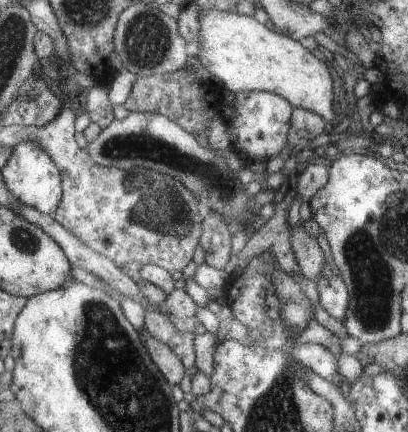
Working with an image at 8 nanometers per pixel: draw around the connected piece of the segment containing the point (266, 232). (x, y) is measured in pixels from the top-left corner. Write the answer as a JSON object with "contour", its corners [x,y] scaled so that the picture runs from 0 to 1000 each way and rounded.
{"contour":[[[679,454],[674,458],[669,470],[669,495],[652,509],[652,521],[632,525],[625,539],[610,546],[593,579],[586,581],[583,588],[569,590],[564,604],[554,609],[554,618],[549,618],[547,625],[559,632],[561,641],[588,637],[593,627],[603,623],[603,613],[608,613],[627,590],[652,581],[652,576],[662,576],[676,595],[686,618],[691,618],[701,632],[711,632],[711,637],[725,646],[725,655],[730,655],[743,671],[765,671],[765,653],[743,637],[723,597],[723,588],[713,576],[713,539],[708,532],[713,525],[701,512],[703,493],[711,484],[716,484],[716,465],[708,454]]]}

